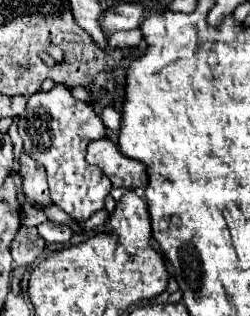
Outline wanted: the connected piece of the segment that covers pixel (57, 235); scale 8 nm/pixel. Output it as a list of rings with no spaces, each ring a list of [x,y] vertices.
[[[44,222],[38,224],[38,234],[48,242],[48,244],[66,244],[72,238],[72,230],[66,224],[54,224],[54,222]]]

